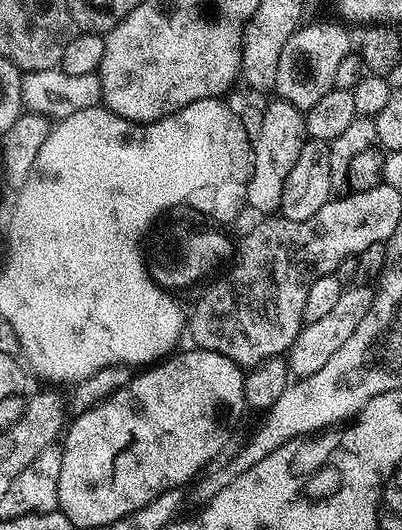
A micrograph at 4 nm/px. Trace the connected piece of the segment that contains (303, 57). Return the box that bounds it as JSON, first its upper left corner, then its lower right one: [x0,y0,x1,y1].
[274,22,354,112]

